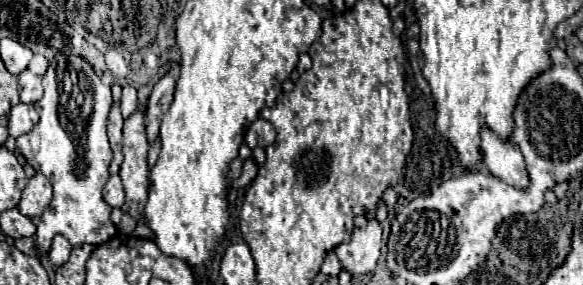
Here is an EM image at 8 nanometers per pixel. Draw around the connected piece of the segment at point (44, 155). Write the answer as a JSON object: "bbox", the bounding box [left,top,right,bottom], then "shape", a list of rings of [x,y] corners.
{"bbox":[17,60,117,254],"shape":[[[55,60],[47,74],[43,76],[43,98],[35,104],[39,112],[39,124],[27,132],[25,136],[17,138],[17,150],[25,156],[27,164],[31,164],[37,172],[45,174],[53,186],[53,200],[49,208],[41,214],[37,222],[35,242],[37,248],[47,254],[51,248],[51,240],[55,234],[61,234],[69,240],[73,247],[82,244],[103,244],[117,234],[115,224],[109,220],[111,206],[105,204],[101,198],[101,190],[109,178],[109,162],[111,162],[111,148],[107,142],[107,116],[113,104],[111,88],[105,86],[97,76],[93,84],[93,118],[85,124],[85,134],[69,132],[59,120],[59,92],[61,92],[61,72],[59,60]]]}

